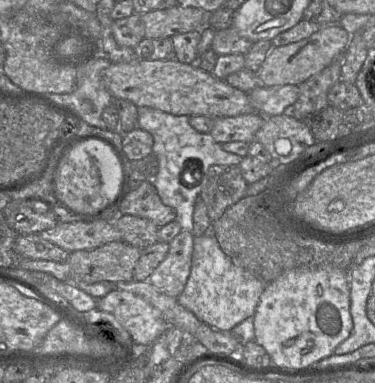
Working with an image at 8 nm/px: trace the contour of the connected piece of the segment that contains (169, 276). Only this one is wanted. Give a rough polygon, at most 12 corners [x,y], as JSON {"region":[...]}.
{"region":[[181,231],[148,281],[178,298],[190,276],[194,236]]}

